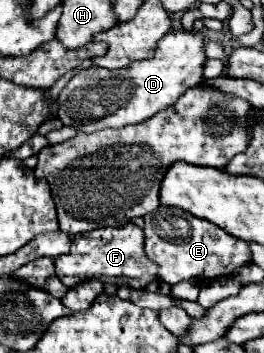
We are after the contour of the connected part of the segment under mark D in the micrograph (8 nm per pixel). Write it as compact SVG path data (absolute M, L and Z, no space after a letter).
M172 31L164 35L152 59L132 61L122 69L108 71L104 67L88 67L78 71L56 99L58 117L64 127L74 127L82 133L94 133L106 127L126 127L150 119L162 109L168 109L186 89L196 87L202 77L206 55L202 33Z

